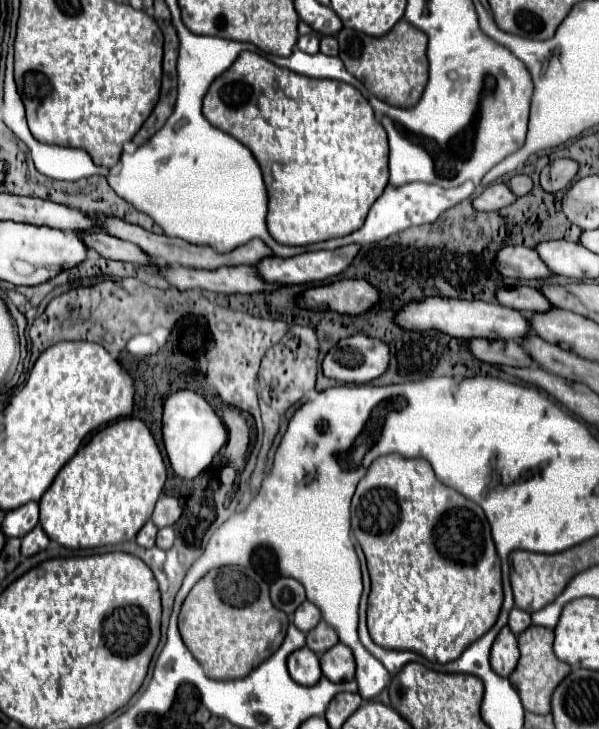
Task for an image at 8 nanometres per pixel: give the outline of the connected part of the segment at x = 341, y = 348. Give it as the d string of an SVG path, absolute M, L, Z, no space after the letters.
M350 336L340 340L324 358L322 362L322 370L328 378L338 380L338 382L346 382L346 384L366 384L370 380L380 378L390 366L390 346L378 338L370 338L370 336Z

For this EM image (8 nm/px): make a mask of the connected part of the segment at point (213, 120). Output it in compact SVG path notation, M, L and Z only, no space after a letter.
M242 52L238 56L238 60L232 64L232 68L228 68L222 76L218 76L212 82L212 86L208 90L208 96L204 98L204 108L202 110L204 110L206 120L212 126L216 126L216 128L224 130L226 134L234 136L236 140L240 140L246 148L250 148L250 152L258 160L258 164L262 168L262 174L264 174L266 188L268 188L268 196L270 196L270 202L268 202L268 230L270 230L272 238L278 244L308 246L308 244L314 244L314 242L324 242L324 240L330 240L330 238L340 238L340 236L356 232L364 224L370 206L376 202L378 196L382 196L382 192L388 184L388 136L386 136L386 130L376 120L370 102L360 94L360 90L356 90L354 86L350 86L346 82L306 78L306 76L294 74L286 68L278 68L276 64L272 64L270 60L266 60L264 56L260 56L256 52Z

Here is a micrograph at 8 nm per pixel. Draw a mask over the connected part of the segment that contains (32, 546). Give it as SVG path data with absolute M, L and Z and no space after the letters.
M36 526L32 532L28 532L28 536L22 538L22 554L24 556L34 556L40 550L44 550L48 546L48 542L50 540L48 540L46 532L40 526Z

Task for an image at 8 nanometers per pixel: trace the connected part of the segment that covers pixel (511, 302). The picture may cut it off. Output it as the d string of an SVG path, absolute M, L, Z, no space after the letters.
M516 286L516 288L500 288L498 290L498 302L520 310L524 314L540 314L540 312L548 312L552 310L550 300L536 288L528 288L528 286Z

